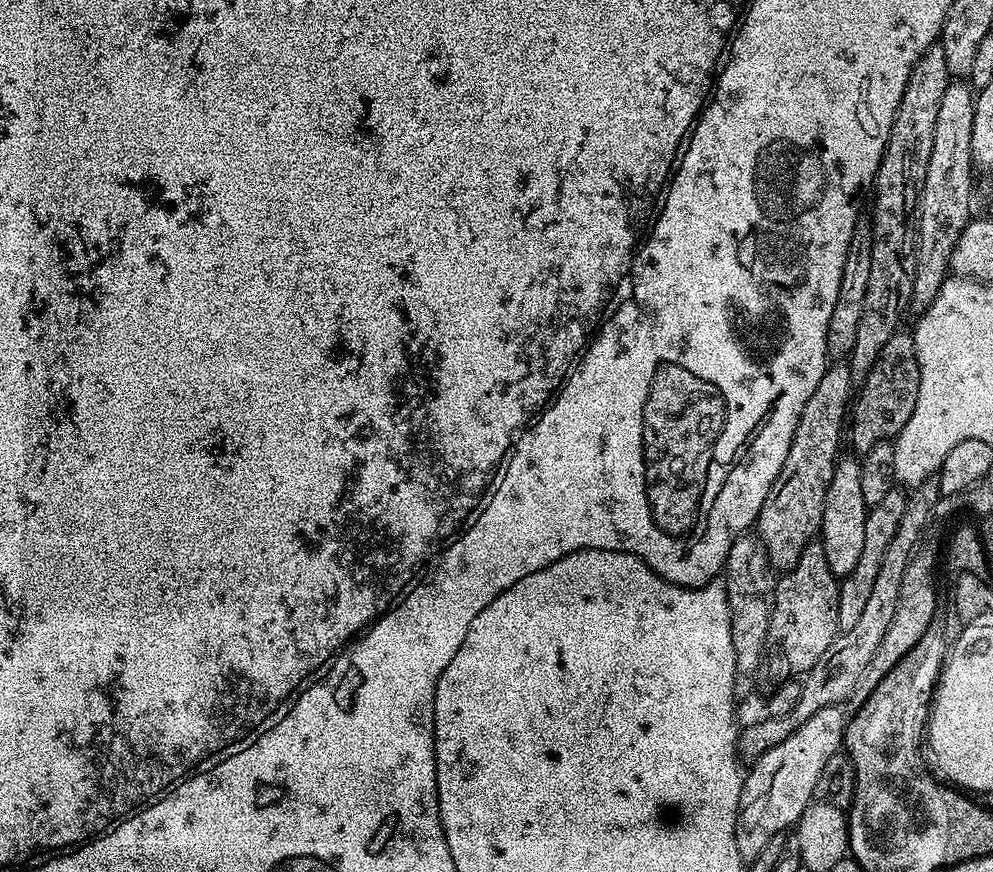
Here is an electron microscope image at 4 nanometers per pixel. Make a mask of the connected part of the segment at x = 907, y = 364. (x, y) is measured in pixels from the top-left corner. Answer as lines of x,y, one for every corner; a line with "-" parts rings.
898,330
886,342
886,346
882,346
882,352
878,354
870,374
855,393
854,403
850,408
853,453
863,454
874,450
874,446
895,441
902,426
910,422
910,414
914,414
914,402
918,402
919,381
916,341
909,333
907,336
904,330

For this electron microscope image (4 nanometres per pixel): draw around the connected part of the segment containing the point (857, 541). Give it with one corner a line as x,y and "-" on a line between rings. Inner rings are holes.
852,454
846,456
836,461
834,478
830,478
830,486
826,490
819,531
826,562
830,562
830,570
837,578
848,576
850,570
854,570
855,564
858,563
858,558
862,554
862,537
866,534
866,518
870,507
862,498
860,460

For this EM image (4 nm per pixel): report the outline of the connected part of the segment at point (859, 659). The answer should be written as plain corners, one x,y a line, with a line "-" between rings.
935,475
926,478
917,488
907,493
898,530
894,530
894,538
890,538
890,546
886,546
886,554
882,557
882,570
878,570
878,578
874,581
870,599
866,602
862,615
858,617
858,622
843,629
836,640
830,642
826,654
822,654
822,658
818,658
816,665
803,677
798,706
794,706
790,714
782,718
768,716
749,728
740,728
738,752
745,761
754,762
762,754
766,754
766,750
790,738
790,734
794,734
794,730
798,730
802,722
808,722
814,714
818,714
818,710
843,705
843,700
847,701
851,697
854,686
858,686
858,678
862,678
862,670
870,666
870,658
874,658
874,650
878,650
878,642
882,642
882,634
890,630
890,622
898,606
898,590
902,590
902,574
906,574
906,566
921,543
920,535
932,516
932,507
940,501
940,497
940,482

